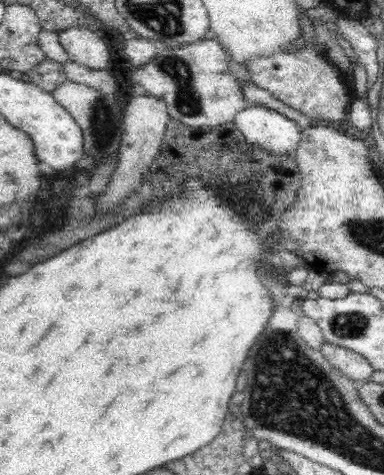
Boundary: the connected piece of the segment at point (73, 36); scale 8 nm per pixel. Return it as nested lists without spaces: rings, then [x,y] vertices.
[[[75,25],[71,29],[60,30],[57,35],[69,61],[92,70],[105,69],[109,63],[109,47],[101,35],[96,35],[88,28]]]

